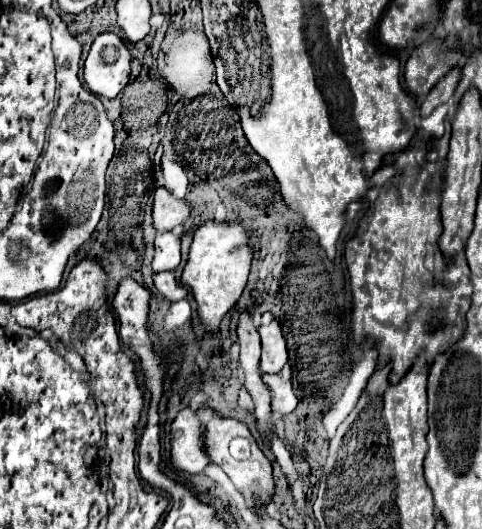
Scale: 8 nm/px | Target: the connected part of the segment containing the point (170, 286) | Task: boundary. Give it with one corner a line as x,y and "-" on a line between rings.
163,271
163,273
155,273
155,287
157,291
169,299
169,301
181,301
187,297
187,287
181,285
175,277
175,271

